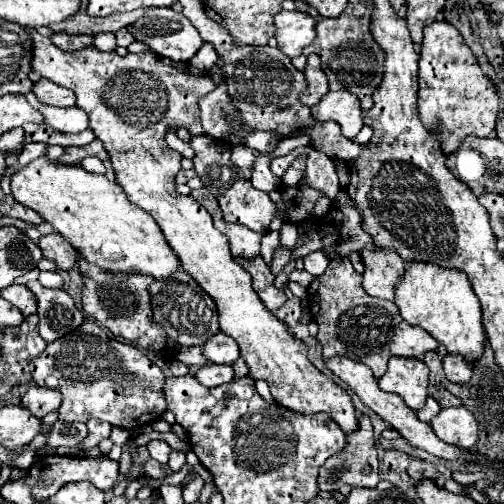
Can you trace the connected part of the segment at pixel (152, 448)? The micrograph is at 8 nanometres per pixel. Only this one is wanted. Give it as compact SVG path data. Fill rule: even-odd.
M154 439L154 441L150 441L146 447L148 447L152 459L156 459L156 461L162 463L162 465L168 463L168 455L172 453L172 447L170 447L166 441L158 441L158 439Z

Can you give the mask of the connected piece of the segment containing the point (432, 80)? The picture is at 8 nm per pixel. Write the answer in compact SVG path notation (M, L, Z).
M434 21L432 25L424 27L418 83L420 119L428 129L434 129L434 125L438 125L442 151L446 155L454 153L456 147L460 147L468 135L494 135L500 105L496 85L482 73L478 59L474 57L472 49L466 45L464 37L452 23Z

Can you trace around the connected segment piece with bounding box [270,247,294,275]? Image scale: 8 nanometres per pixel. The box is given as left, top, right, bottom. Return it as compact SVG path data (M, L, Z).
M284 247L276 249L276 251L274 251L274 259L272 259L272 267L270 267L270 271L272 271L274 275L282 273L282 271L284 271L284 267L290 263L292 253L294 253L292 249L284 249Z

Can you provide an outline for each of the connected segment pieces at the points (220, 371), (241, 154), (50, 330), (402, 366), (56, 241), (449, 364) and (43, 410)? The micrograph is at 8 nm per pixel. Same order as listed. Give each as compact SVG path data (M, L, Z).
M204 365L198 373L196 373L196 379L206 385L206 387L218 387L218 385L224 385L228 381L234 379L234 371L230 365Z
M234 147L232 149L232 163L236 167L240 167L244 177L248 177L248 179L250 179L252 169L254 169L254 159L258 159L258 157L260 157L260 153L250 149L250 147Z
M30 281L26 287L36 295L38 301L38 325L44 341L50 343L82 325L84 315L66 291L44 289L38 281Z
M392 357L392 361L388 361L388 371L378 379L378 385L388 393L400 395L410 409L420 411L428 397L428 373L430 369L420 359Z
M60 233L42 235L38 245L40 245L44 257L54 261L62 271L68 271L68 269L72 269L78 263L76 249Z
M446 355L442 363L444 363L446 377L454 383L466 383L472 377L472 365L466 363L464 357L460 355Z
M32 385L26 395L22 397L22 405L36 417L44 417L50 411L56 411L60 407L60 393L52 391L52 389L44 389L38 385Z

